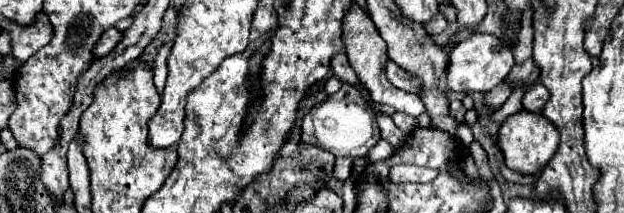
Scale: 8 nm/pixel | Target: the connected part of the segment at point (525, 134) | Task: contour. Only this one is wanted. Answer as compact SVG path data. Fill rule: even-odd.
M527 110L511 114L499 128L499 150L503 152L505 164L511 170L517 170L521 174L539 174L541 168L549 162L549 158L555 154L555 146L559 144L559 132L547 118L541 114L531 114Z

